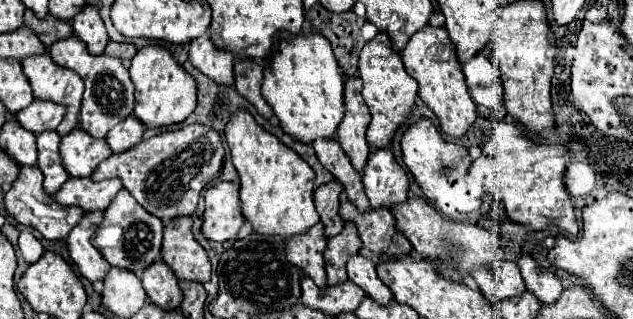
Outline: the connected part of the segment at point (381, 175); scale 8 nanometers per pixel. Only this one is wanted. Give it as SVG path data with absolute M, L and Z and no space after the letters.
M390 149L370 153L364 169L364 193L372 209L392 209L408 199L408 177Z

